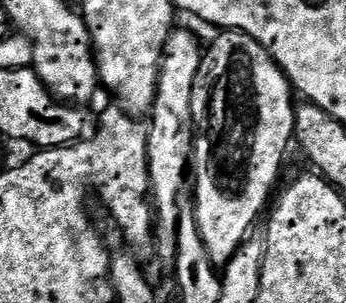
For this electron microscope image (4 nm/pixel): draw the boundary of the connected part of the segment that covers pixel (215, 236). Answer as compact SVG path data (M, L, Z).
M221 31L216 36L213 46L204 50L203 57L225 74L213 89L209 150L195 165L195 212L197 230L203 235L203 243L214 265L224 267L254 232L257 216L266 212L274 196L273 184L281 173L285 152L295 141L295 90L285 72L274 63L273 56L255 43L255 39L236 31Z

